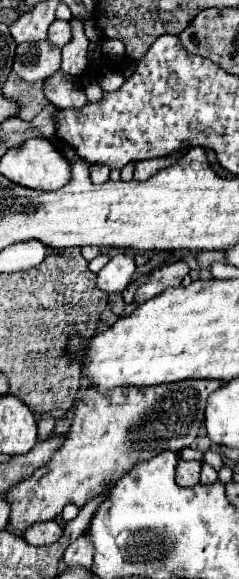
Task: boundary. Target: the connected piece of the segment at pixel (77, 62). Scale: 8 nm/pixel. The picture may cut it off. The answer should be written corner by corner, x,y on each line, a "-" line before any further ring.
71,20
73,24
73,40
63,46
63,64
61,68
71,76
81,76
87,70
87,46
89,40
83,32
81,20

